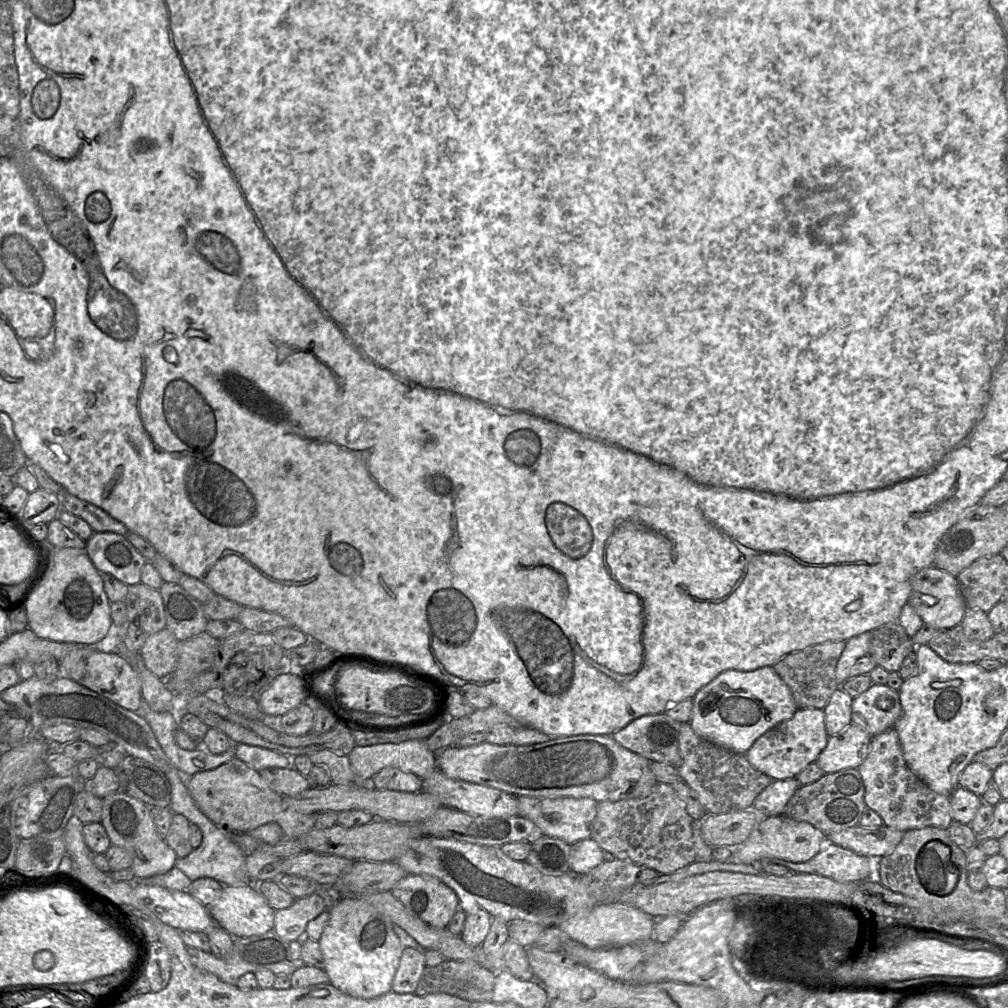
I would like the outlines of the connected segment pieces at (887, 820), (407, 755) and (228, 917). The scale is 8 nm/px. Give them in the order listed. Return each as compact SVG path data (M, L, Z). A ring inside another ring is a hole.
M894 728L872 737L869 754L857 769L865 787L866 806L877 812L887 827L905 832L926 827L948 829L953 823L951 796L934 792L909 769Z
M425 740L356 746L348 755L355 773L370 780L385 767L395 767L424 779L437 769L437 754L428 749Z
M249 883L224 886L220 896L206 907L216 925L221 927L234 938L244 938L265 934L273 930L275 910L273 910L256 884Z

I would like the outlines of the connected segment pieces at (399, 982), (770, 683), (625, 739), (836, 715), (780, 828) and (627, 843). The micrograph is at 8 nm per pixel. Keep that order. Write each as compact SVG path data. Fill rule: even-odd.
M405 948L392 982L391 991L397 994L414 993L426 968L424 950Z
M772 666L742 671L728 669L702 687L693 697L690 726L697 735L733 752L745 754L755 740L777 724L791 719L798 707L792 692Z
M665 712L644 715L612 734L613 739L628 750L650 761L679 767L681 723Z
M841 687L837 688L825 706L825 727L828 735L835 735L852 723L851 697Z
M786 815L761 819L749 837L733 850L730 861L742 864L759 864L764 858L781 858L790 862L811 860L827 843L827 835L805 821L798 821Z
M658 782L645 798L598 803L591 838L617 859L652 868L659 874L671 874L696 861L695 823L671 784Z

